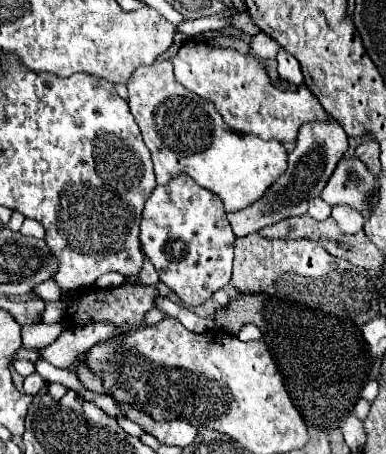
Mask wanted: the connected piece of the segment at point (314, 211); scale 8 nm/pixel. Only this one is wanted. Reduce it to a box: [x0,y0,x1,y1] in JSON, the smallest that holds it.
[308,197,332,221]

